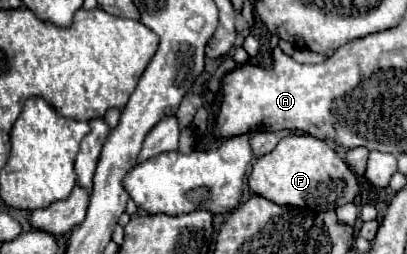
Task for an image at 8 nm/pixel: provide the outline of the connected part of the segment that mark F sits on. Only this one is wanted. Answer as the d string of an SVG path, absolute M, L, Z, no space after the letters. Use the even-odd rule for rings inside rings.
M284 136L278 146L256 160L252 174L248 178L248 188L252 194L262 196L274 204L310 208L316 212L336 210L342 204L354 200L360 192L358 178L350 172L344 156L324 140L314 136Z

